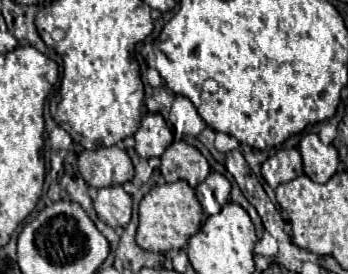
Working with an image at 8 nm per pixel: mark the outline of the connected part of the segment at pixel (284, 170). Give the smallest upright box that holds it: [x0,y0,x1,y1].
[261,149,302,188]

